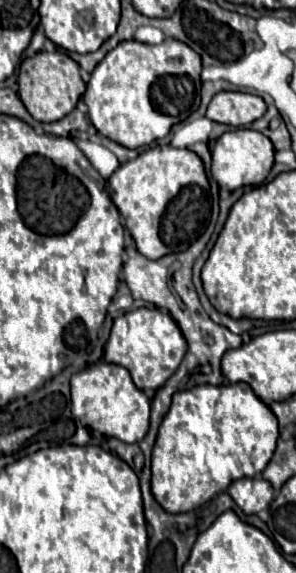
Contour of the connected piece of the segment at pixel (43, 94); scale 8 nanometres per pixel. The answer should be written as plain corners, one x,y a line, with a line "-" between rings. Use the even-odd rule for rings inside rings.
37,52
31,58
25,58
19,68
19,98
25,104
27,112
39,122
57,122
67,116
81,94
85,92
85,82
81,80
79,66
65,52

